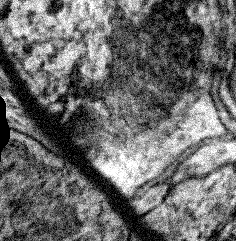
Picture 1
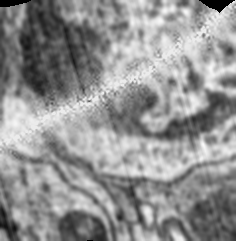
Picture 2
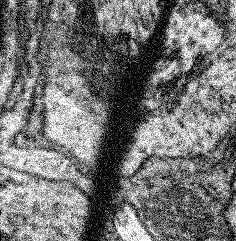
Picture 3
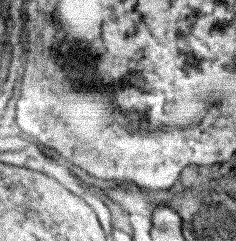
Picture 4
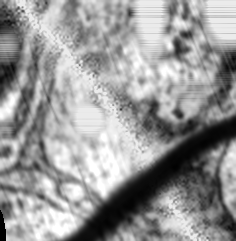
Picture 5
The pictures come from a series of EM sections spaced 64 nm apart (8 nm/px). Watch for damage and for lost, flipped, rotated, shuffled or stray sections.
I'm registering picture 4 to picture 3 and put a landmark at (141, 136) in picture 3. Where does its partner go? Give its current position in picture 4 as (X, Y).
(177, 150)

